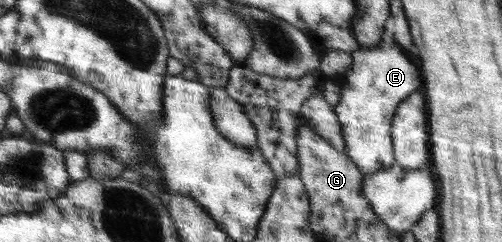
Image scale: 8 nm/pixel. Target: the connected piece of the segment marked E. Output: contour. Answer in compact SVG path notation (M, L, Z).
M384 39L377 47L361 48L352 53L352 64L344 74L347 83L341 88L339 103L335 105L334 112L340 123L345 146L346 156L361 170L361 173L369 175L380 169L387 169L396 163L392 149L391 120L397 106L410 94L423 90L423 74L419 66L413 63L411 54L405 52L395 42Z

